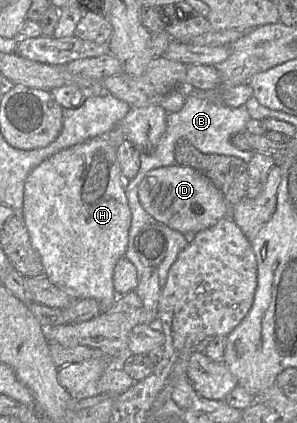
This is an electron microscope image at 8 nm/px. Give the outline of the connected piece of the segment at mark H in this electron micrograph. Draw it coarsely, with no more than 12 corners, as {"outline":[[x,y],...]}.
{"outline":[[117,147],[64,149],[20,213],[44,276],[103,311],[131,211]]}

